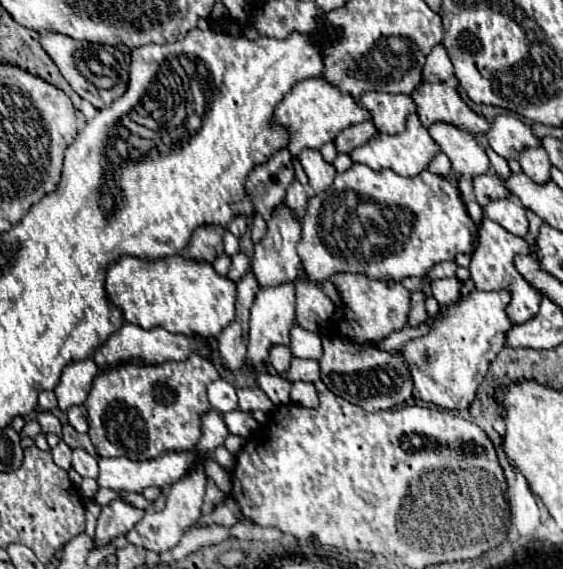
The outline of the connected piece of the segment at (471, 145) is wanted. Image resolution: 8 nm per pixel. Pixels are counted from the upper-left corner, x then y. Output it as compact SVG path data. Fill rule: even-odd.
M434 123L428 131L434 137L434 141L440 145L442 153L448 155L452 171L458 175L458 187L466 199L468 213L476 223L480 223L484 211L474 199L472 179L488 173L490 169L490 161L484 147L474 139L474 135L448 123Z

